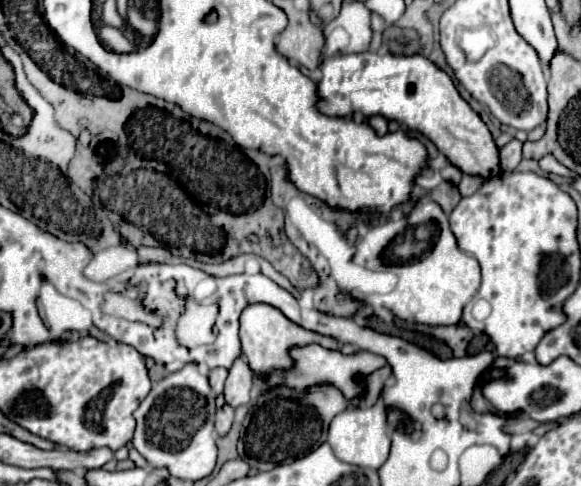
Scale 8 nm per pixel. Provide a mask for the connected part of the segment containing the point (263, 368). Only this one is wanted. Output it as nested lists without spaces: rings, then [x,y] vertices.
[[[255,303],[255,305],[247,305],[243,309],[243,313],[241,313],[241,343],[243,343],[243,353],[247,357],[247,363],[257,375],[269,375],[273,369],[291,367],[289,349],[295,345],[319,343],[327,349],[337,349],[337,339],[315,333],[315,331],[307,331],[301,325],[295,325],[279,309],[267,305],[267,303]]]

